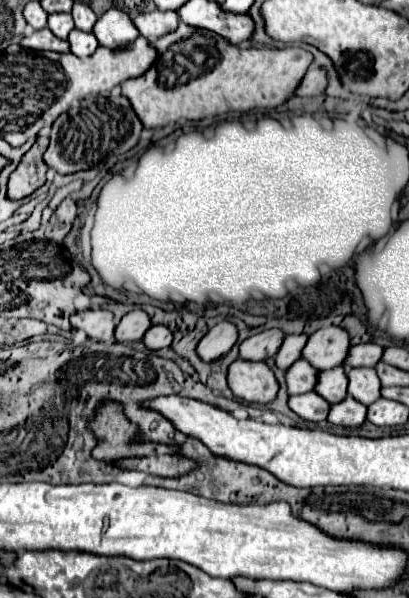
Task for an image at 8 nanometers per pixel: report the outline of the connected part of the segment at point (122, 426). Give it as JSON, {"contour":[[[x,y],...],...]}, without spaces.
{"contour":[[[105,402],[99,406],[95,418],[91,420],[93,432],[99,438],[93,456],[97,460],[129,458],[129,456],[151,456],[151,454],[173,454],[173,446],[165,444],[129,444],[129,438],[135,434],[135,426],[123,416],[121,404]]]}

